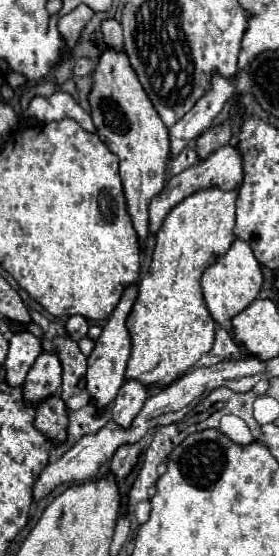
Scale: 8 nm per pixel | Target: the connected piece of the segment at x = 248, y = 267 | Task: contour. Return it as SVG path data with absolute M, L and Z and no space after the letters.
M235 239L231 249L223 257L219 257L217 263L213 263L203 273L201 285L203 285L205 305L207 305L209 313L211 313L211 317L217 321L219 327L223 327L225 331L233 333L231 319L235 315L239 315L243 309L247 309L251 305L251 301L257 299L257 295L261 291L261 285L263 285L263 275L261 275L259 261L255 259L251 247L245 241Z

